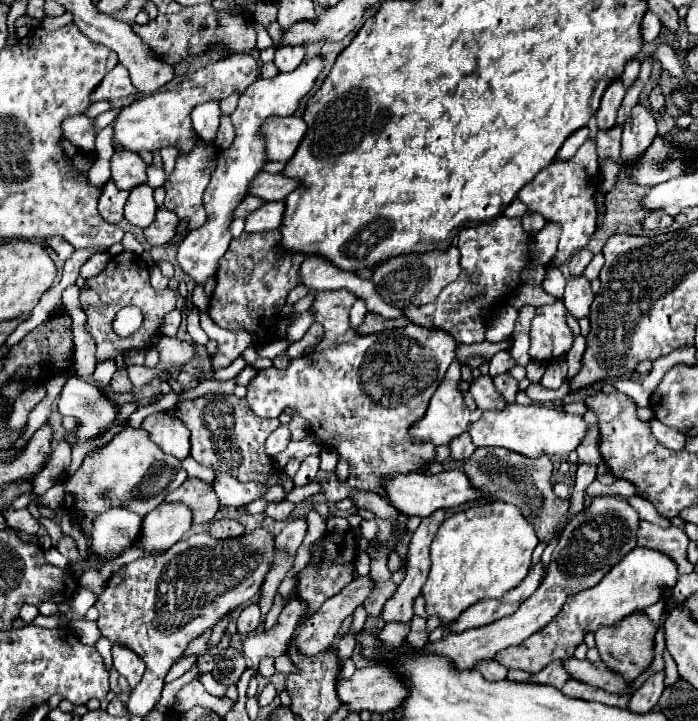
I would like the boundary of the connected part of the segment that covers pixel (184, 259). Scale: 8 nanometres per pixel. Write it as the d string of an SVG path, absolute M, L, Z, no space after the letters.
M314 57L310 61L302 61L294 71L278 73L272 79L262 79L262 77L256 79L240 95L238 107L230 115L234 129L236 129L234 143L228 149L220 151L218 165L212 173L212 181L210 181L208 189L204 191L204 207L206 207L206 213L208 213L208 221L200 229L190 231L184 237L184 241L178 245L178 263L182 265L184 273L188 273L196 283L204 283L210 275L216 273L218 259L226 253L228 243L232 239L232 235L228 233L228 225L232 221L232 211L242 201L242 197L246 195L248 183L254 179L254 175L258 175L262 171L262 165L266 163L264 141L260 137L262 121L272 117L272 115L280 115L280 117L292 115L296 111L300 99L312 89L320 69L322 69L322 59Z

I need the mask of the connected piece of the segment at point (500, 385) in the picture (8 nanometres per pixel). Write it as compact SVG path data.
M506 373L496 375L492 381L494 381L494 385L496 385L496 391L504 397L504 401L506 401L506 403L514 403L514 397L516 397L516 393L518 393L518 381L512 379L512 377L506 375Z

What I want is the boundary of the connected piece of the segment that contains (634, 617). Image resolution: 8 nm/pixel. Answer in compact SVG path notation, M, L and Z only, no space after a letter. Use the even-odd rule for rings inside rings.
M640 611L624 617L616 627L600 627L596 631L596 647L600 651L602 661L618 675L624 675L624 681L634 681L638 675L642 675L654 659L654 635L656 625Z

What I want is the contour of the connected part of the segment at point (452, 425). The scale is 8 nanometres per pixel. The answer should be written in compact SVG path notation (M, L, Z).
M454 361L454 363L450 365L446 377L442 379L440 387L438 387L436 393L432 395L424 417L422 417L420 421L414 421L414 423L412 423L412 429L410 429L412 441L416 441L416 443L420 443L420 445L432 443L434 447L438 447L438 445L448 445L454 437L462 435L462 433L468 429L470 411L468 411L468 407L466 407L464 401L462 401L462 395L460 395L460 391L458 391L458 381L460 381L460 363Z

